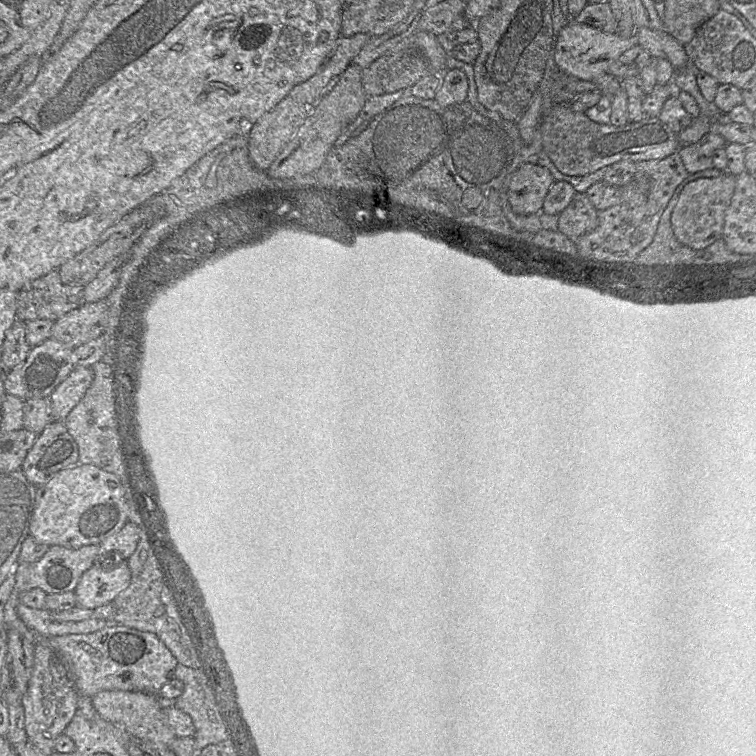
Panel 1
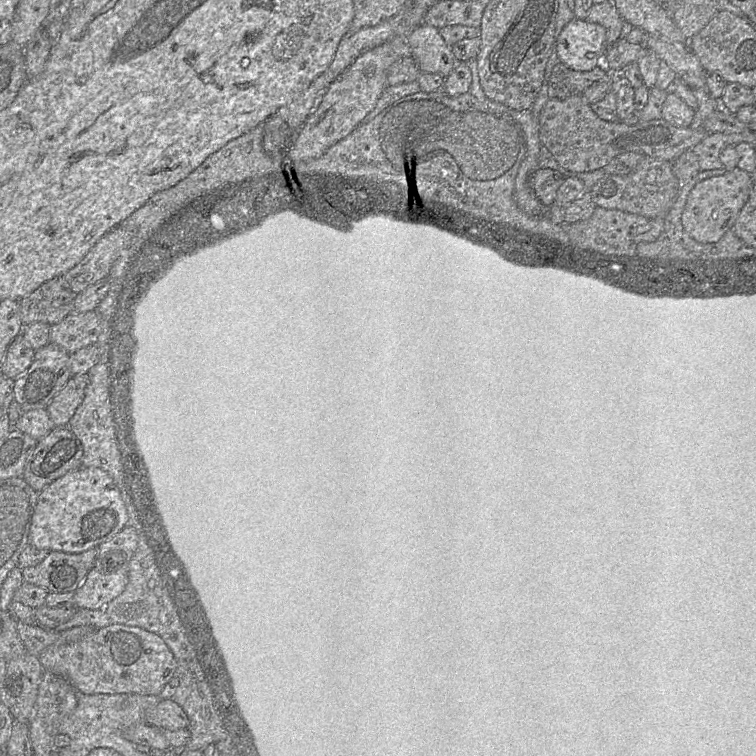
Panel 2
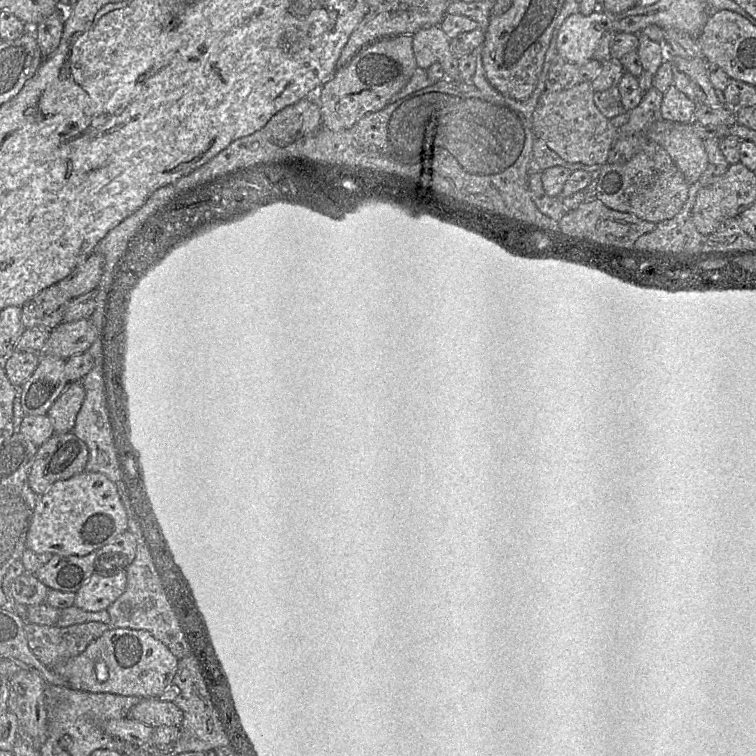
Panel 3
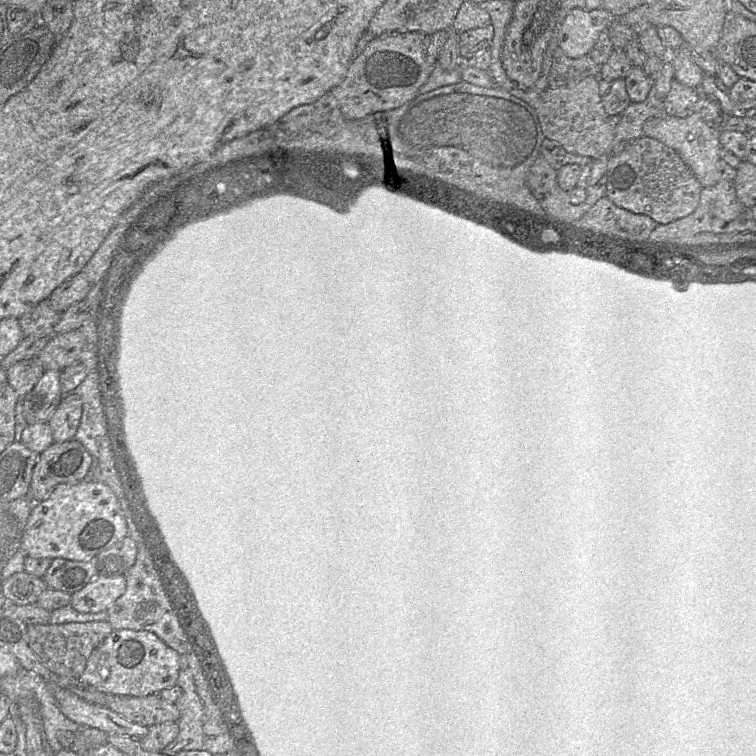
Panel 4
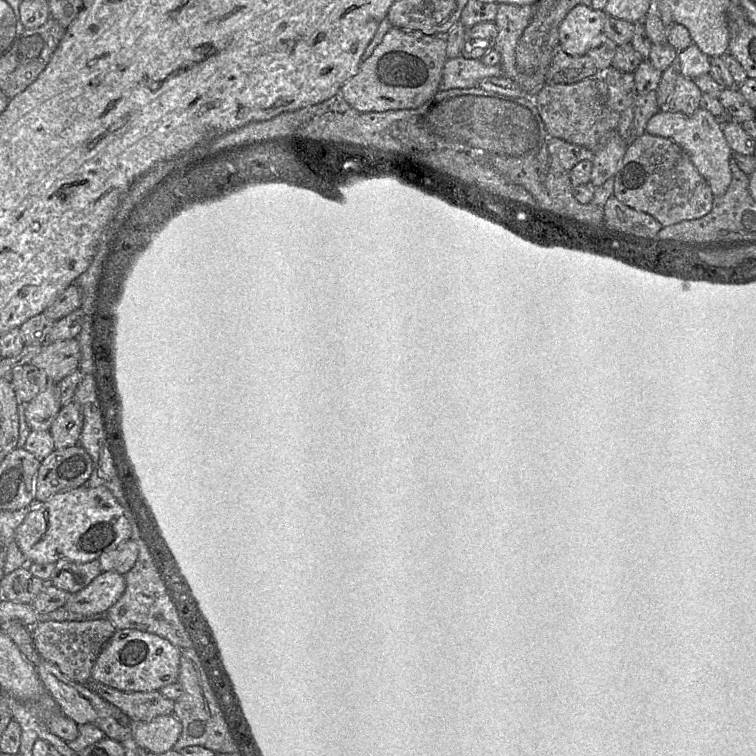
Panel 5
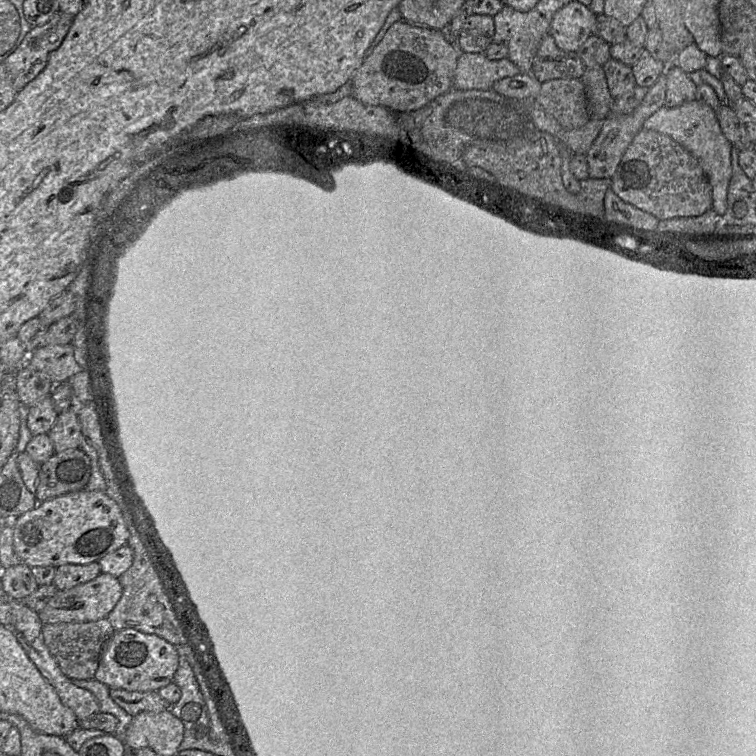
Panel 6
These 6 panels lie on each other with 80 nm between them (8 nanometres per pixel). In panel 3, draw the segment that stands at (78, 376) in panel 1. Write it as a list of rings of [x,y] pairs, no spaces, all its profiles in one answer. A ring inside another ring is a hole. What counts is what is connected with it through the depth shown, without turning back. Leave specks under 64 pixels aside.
[[[81,381],[67,385],[47,412],[55,434],[71,432],[84,398],[85,389]]]

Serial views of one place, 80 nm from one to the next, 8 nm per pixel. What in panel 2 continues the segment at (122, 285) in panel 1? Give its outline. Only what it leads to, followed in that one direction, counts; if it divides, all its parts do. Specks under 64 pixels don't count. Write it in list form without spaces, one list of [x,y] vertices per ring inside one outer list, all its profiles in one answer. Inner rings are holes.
[[[258,125],[256,128],[229,141],[225,146],[211,154],[201,165],[184,179],[180,180],[176,185],[153,194],[142,206],[117,225],[124,228],[130,234],[130,244],[121,251],[113,263],[107,276],[109,278],[110,288],[106,296],[95,309],[100,320],[100,333],[95,342],[99,350],[99,363],[107,364],[109,327],[116,300],[126,272],[146,240],[156,232],[167,217],[206,192],[226,185],[237,184],[250,178],[283,172],[286,149],[287,147],[285,147],[279,155],[268,155],[263,148],[263,125]]]

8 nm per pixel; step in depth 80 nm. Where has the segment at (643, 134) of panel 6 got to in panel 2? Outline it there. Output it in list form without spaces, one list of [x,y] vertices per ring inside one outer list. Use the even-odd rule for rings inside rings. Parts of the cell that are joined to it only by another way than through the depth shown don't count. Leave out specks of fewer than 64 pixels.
[[[643,156],[637,166],[628,174],[605,174],[591,188],[591,198],[597,206],[618,209],[645,217],[667,213],[675,202],[680,184],[673,172],[672,161]]]

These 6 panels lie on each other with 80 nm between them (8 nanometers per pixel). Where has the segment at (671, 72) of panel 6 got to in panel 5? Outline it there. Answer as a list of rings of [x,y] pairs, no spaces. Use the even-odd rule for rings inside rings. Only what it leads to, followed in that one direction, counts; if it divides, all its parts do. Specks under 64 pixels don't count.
[[[678,73],[673,90],[665,103],[664,109],[692,114],[699,108],[701,95],[702,92],[692,79]]]

